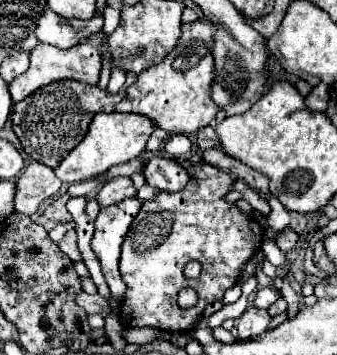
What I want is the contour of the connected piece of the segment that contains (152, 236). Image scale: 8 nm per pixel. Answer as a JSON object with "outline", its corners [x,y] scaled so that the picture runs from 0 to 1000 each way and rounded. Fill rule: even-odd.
{"outline":[[[585,456],[567,485],[567,513],[543,541],[472,541],[454,563],[424,569],[418,603],[401,608],[383,659],[359,699],[359,777],[377,800],[377,834],[359,851],[359,907],[371,924],[424,924],[454,918],[496,935],[555,935],[567,930],[585,901],[596,896],[596,879],[614,856],[632,856],[662,839],[668,817],[697,806],[709,755],[769,704],[780,682],[780,642],[763,625],[763,614],[715,603],[691,575],[668,569],[668,541],[685,535],[697,496],[680,496],[674,485],[644,479],[626,462]],[[561,732],[585,732],[602,761],[585,783],[549,783],[543,755]],[[549,806],[567,806],[591,828],[591,851],[573,868],[531,868],[519,856],[525,823]]]}

